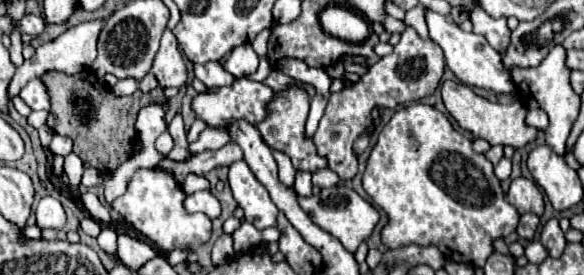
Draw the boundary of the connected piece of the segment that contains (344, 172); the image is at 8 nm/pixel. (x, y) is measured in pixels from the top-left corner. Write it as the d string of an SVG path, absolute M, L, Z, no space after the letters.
M407 26L393 54L369 66L369 72L361 76L361 82L329 96L325 114L313 136L319 154L329 160L329 168L341 180L351 180L357 174L357 156L353 152L353 142L359 138L359 134L365 132L367 126L371 126L371 110L381 106L395 108L397 104L417 102L431 96L439 88L443 72L445 58L441 48L433 44L433 40L419 38L419 34L411 26Z

